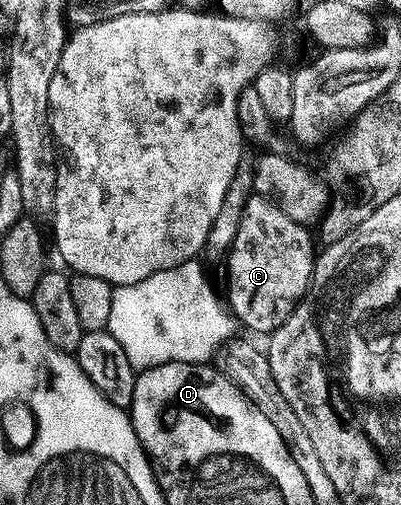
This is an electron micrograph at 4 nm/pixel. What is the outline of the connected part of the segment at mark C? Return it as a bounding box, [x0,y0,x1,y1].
[224,197,315,336]

